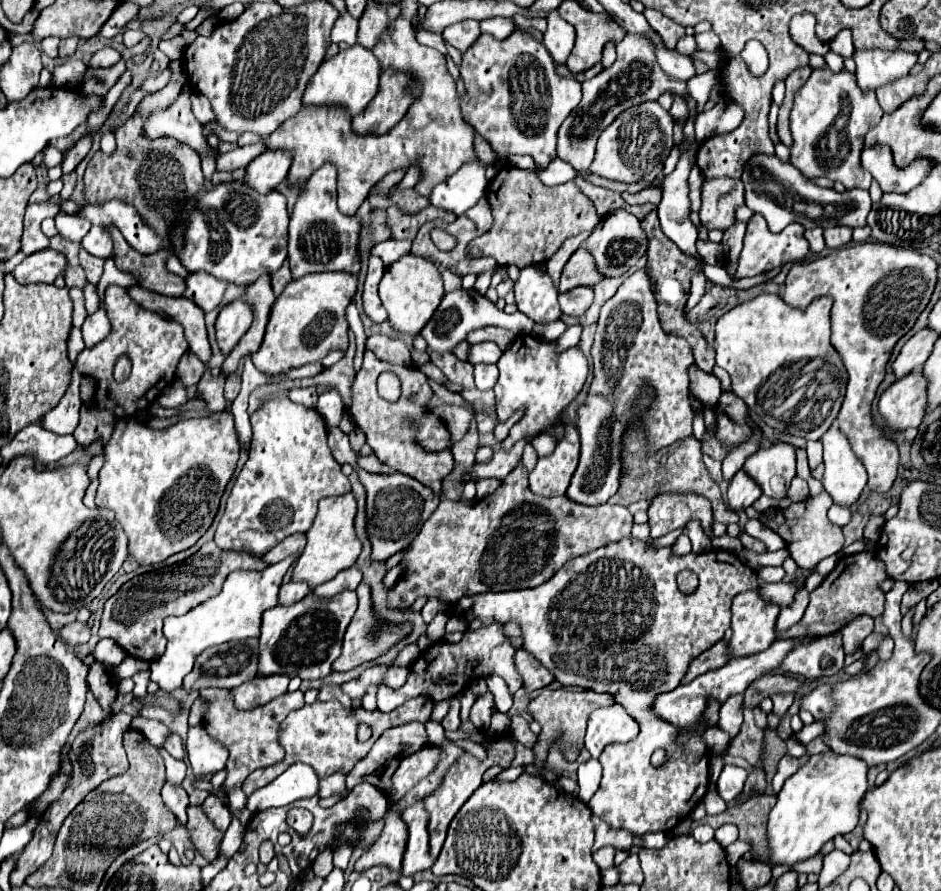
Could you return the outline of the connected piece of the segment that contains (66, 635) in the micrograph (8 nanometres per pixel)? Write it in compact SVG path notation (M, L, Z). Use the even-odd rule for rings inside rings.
M74 621L74 623L64 625L62 631L58 631L58 635L68 645L80 645L80 643L88 643L88 639L90 639L90 627Z

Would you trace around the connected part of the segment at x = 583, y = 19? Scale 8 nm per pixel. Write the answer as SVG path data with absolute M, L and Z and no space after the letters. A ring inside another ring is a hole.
M563 1L558 7L560 16L576 27L576 45L566 61L572 73L594 67L602 59L602 47L606 41L620 41L626 31L612 19L600 13L588 11L578 1Z

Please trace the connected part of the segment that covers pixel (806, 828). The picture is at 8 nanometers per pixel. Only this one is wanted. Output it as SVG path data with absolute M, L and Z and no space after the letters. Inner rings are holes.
M826 751L812 755L792 777L786 779L768 819L770 865L796 865L814 857L834 835L850 833L858 823L858 803L868 791L868 767L862 759Z

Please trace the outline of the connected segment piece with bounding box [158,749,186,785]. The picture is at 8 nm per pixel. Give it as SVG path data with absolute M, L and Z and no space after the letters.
M158 749L158 753L162 755L162 759L164 759L164 763L166 763L166 777L168 777L168 783L180 785L182 779L184 779L184 769L186 769L184 761L178 761L178 759L170 757L170 755L166 753L166 749Z

